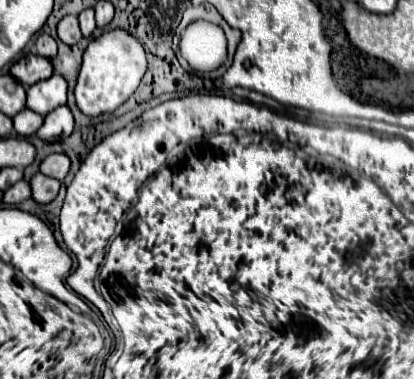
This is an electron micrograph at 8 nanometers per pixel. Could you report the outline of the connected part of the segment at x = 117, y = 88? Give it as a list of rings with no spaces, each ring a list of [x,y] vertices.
[[[112,29],[102,33],[100,37],[92,39],[84,51],[82,69],[74,89],[80,111],[92,117],[100,113],[112,113],[138,89],[144,73],[146,73],[146,51],[134,35],[126,33],[124,29]]]

